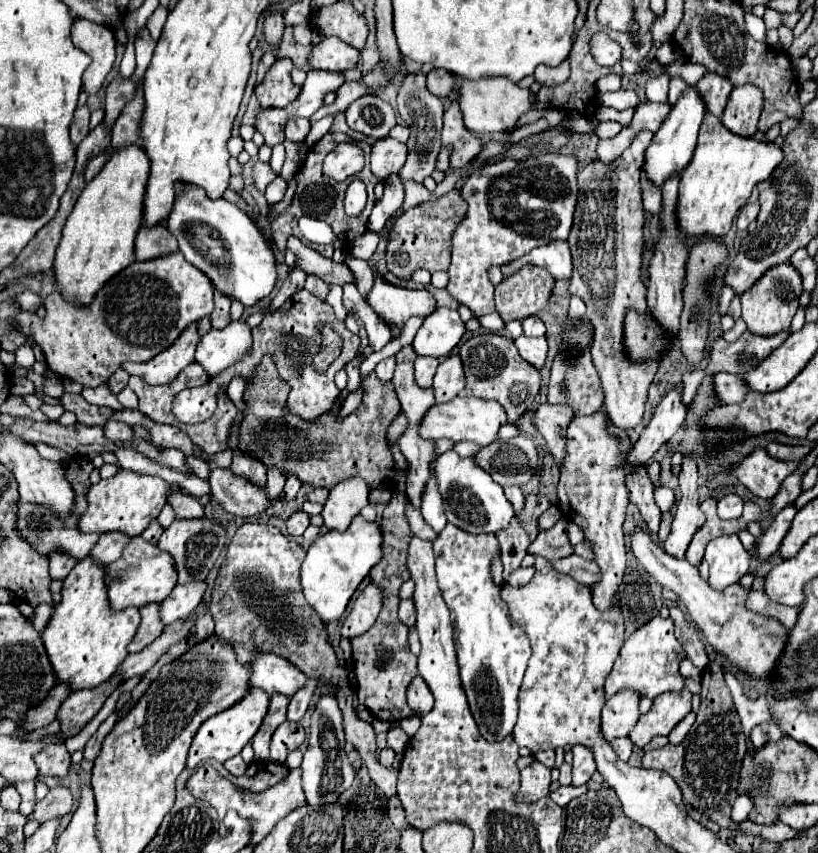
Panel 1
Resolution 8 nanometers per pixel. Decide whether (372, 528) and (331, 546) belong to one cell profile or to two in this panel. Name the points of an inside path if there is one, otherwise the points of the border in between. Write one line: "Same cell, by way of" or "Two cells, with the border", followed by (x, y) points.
Same cell, by way of (338, 542)

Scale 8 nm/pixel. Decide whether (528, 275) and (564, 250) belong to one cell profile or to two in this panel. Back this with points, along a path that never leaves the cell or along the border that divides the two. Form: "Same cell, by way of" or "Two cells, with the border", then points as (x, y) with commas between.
Two cells, with the border (503, 277), (514, 274), (524, 265), (532, 264), (546, 269), (555, 280)

